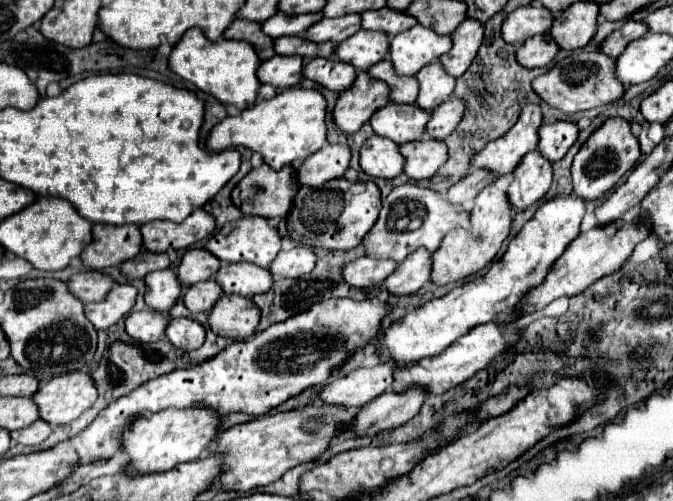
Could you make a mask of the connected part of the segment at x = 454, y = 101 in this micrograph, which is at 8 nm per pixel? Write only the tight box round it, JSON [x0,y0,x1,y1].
[425,97,465,141]

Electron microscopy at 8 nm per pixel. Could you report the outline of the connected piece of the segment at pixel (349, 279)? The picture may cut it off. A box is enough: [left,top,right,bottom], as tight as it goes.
[341,257,397,287]

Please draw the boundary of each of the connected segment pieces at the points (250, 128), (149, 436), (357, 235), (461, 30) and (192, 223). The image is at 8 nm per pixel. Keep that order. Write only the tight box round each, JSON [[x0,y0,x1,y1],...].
[[205,89,327,171],[121,407,219,477],[287,177,381,251],[439,19,483,79],[141,209,215,253]]

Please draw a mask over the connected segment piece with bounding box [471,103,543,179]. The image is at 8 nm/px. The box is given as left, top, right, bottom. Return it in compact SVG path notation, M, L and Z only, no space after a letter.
M525 105L519 121L499 139L485 145L479 153L473 155L471 167L487 169L495 179L511 173L525 153L537 149L539 125L541 125L539 105Z

